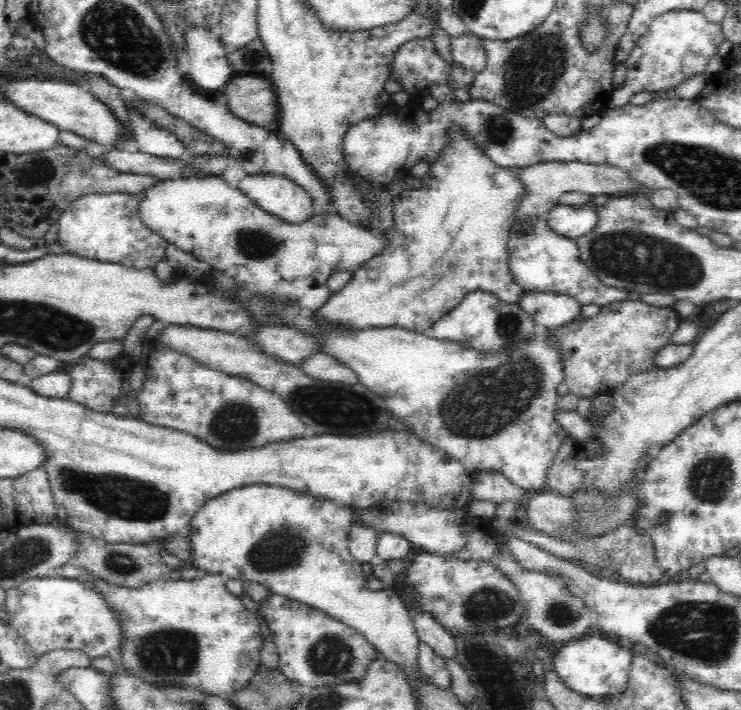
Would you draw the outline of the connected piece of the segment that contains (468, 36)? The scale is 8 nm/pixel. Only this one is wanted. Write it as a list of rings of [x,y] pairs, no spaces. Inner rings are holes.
[[[464,33],[460,38],[451,38],[452,58],[457,65],[470,70],[476,75],[485,70],[487,53],[479,38],[473,33]]]

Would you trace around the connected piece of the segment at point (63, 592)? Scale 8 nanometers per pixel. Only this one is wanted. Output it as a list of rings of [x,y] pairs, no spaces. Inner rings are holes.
[[[62,576],[27,578],[18,586],[9,588],[5,596],[6,612],[10,615],[10,627],[22,636],[33,653],[41,656],[56,649],[85,652],[91,659],[109,656],[116,659],[122,646],[123,625],[106,599],[78,579]]]

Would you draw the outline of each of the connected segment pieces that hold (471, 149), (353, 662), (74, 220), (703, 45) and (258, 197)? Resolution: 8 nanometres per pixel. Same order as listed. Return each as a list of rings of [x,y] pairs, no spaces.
[[[455,124],[452,130],[446,130],[446,132],[444,132],[444,137],[446,137],[447,146],[442,150],[442,153],[437,157],[437,160],[432,162],[427,175],[421,178],[422,187],[415,192],[407,192],[404,190],[393,204],[393,227],[383,233],[383,236],[385,236],[385,239],[387,240],[387,245],[382,249],[382,252],[378,256],[374,256],[374,258],[370,258],[370,260],[362,263],[360,269],[353,272],[348,285],[339,292],[332,294],[326,301],[326,304],[314,312],[313,316],[315,316],[315,320],[317,320],[321,326],[326,326],[326,324],[327,326],[333,326],[333,328],[346,326],[352,330],[398,327],[416,331],[420,334],[429,333],[430,329],[434,326],[434,323],[446,316],[446,314],[455,306],[458,306],[470,292],[482,290],[488,294],[494,295],[494,297],[500,299],[502,302],[514,305],[517,304],[517,300],[524,294],[522,288],[518,284],[515,284],[514,279],[510,274],[508,262],[510,224],[514,222],[514,212],[516,212],[518,202],[522,200],[522,194],[524,194],[522,181],[516,177],[514,170],[496,166],[494,162],[488,158],[488,155],[486,155],[486,150],[482,151],[478,145],[474,145],[474,143],[467,138],[465,132],[461,128],[457,128]]]
[[[269,593],[255,612],[260,620],[261,636],[274,641],[280,672],[301,686],[336,686],[340,682],[360,680],[378,650],[354,628],[301,602]]]
[[[118,191],[79,196],[59,216],[56,242],[70,255],[134,269],[154,269],[165,258],[167,242],[142,223],[138,204],[140,197],[137,194]]]
[[[678,10],[658,16],[640,38],[638,46],[632,50],[626,62],[625,82],[611,94],[607,106],[626,106],[631,96],[644,91],[674,90],[688,78],[703,74],[724,40],[721,24],[708,22],[702,11]]]
[[[246,175],[238,188],[262,210],[284,222],[301,223],[314,216],[312,197],[284,175]]]

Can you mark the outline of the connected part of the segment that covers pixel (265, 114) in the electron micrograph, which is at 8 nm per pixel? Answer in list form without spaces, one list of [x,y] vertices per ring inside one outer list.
[[[232,78],[222,90],[229,111],[254,126],[277,132],[279,128],[279,106],[276,91],[268,79]]]

